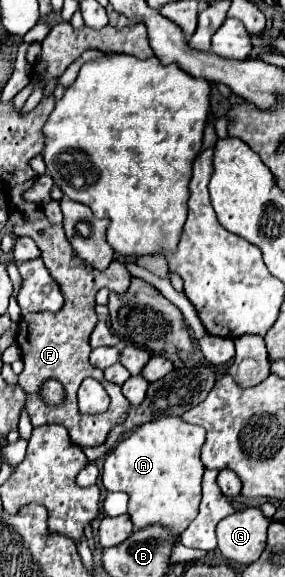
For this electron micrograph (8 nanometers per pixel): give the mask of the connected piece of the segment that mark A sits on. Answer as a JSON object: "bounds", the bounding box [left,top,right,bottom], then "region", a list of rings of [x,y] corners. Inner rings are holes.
{"bounds":[100,416,204,536],"region":[[[168,416],[138,426],[106,454],[100,472],[102,486],[108,492],[126,492],[130,496],[128,516],[134,530],[158,524],[168,528],[174,536],[180,536],[196,518],[200,506],[200,478],[204,474],[204,464],[200,462],[202,444],[202,426],[188,424],[178,416]]]}

